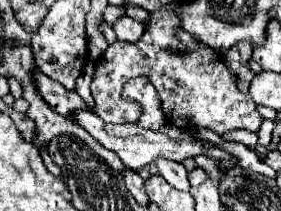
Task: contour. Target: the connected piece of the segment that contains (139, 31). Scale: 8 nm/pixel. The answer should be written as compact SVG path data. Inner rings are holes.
M123 17L113 25L113 30L119 41L135 43L143 35L145 27L141 23L133 21L131 17Z

